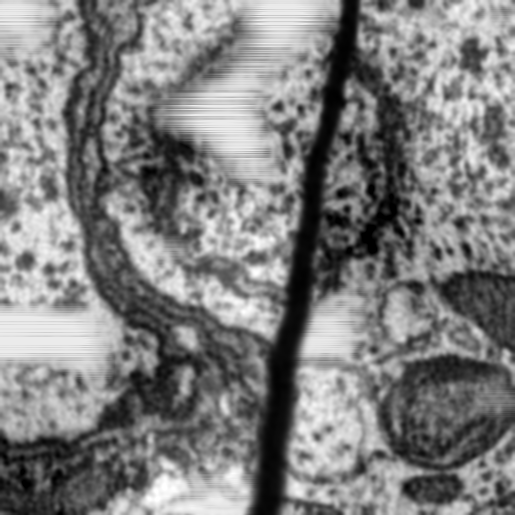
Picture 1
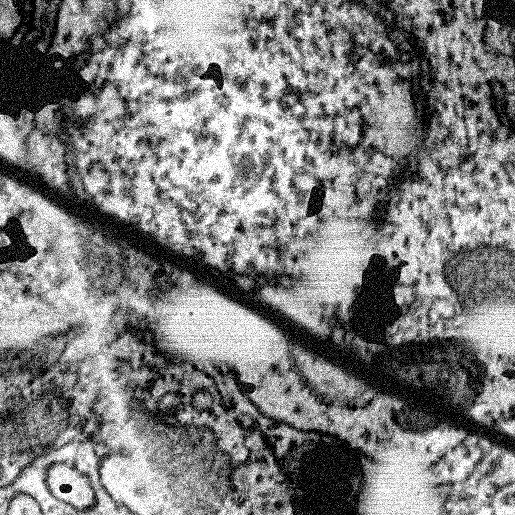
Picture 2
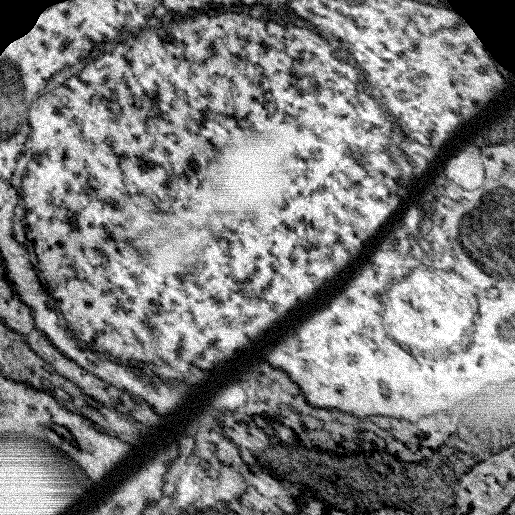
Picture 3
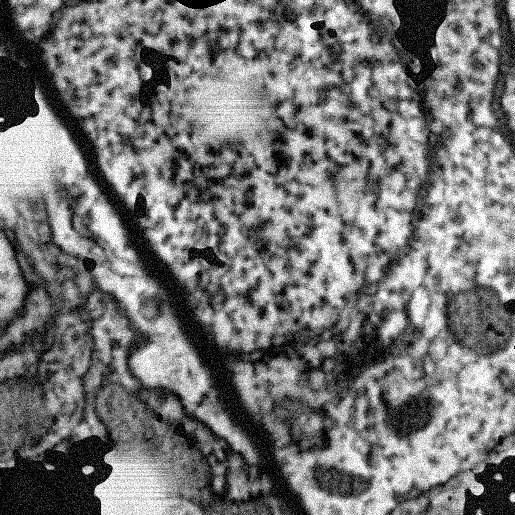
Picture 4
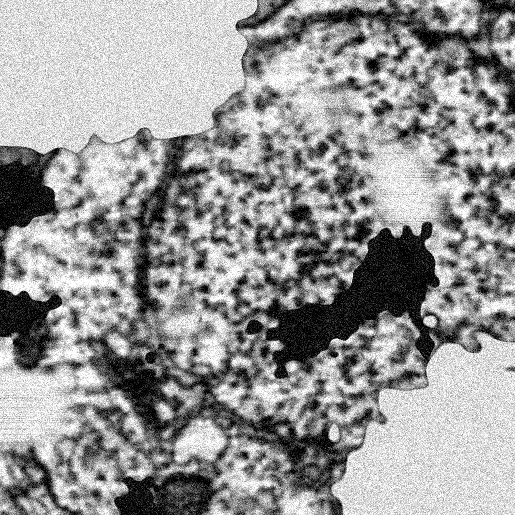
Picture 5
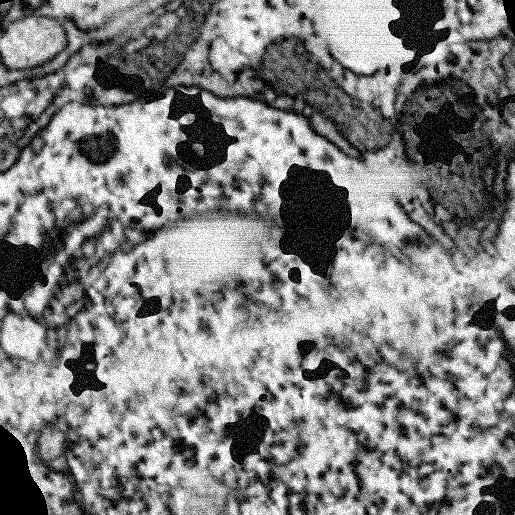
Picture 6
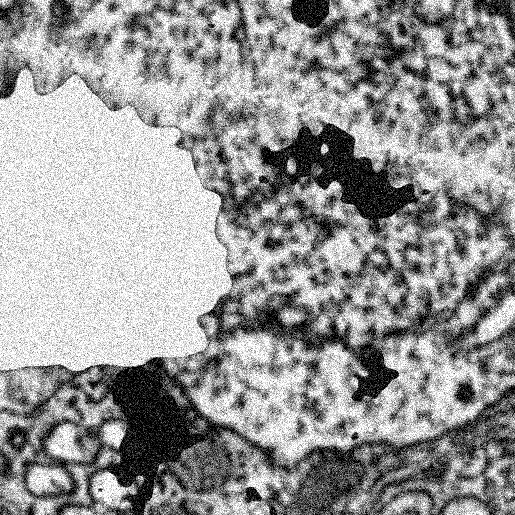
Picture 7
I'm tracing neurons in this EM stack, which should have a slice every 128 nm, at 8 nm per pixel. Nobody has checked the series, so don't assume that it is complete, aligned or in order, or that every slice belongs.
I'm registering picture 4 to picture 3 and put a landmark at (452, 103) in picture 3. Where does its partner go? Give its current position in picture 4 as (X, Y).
(463, 228)

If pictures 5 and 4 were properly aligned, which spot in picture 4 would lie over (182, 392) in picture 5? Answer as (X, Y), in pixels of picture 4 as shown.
(372, 324)

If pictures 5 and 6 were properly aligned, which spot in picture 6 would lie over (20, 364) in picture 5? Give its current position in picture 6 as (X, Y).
(56, 141)

